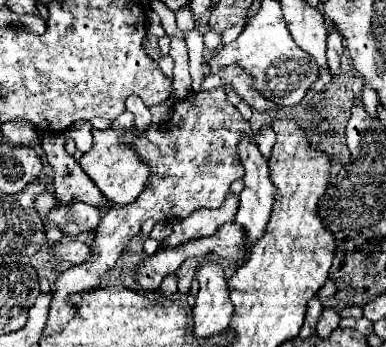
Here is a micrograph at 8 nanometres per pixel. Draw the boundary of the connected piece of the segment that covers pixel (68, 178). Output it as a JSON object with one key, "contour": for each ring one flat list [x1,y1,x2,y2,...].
{"contour":[[56,133,44,135,42,137,42,149,46,153,46,157,48,157,48,163,52,165,52,171,54,171,54,183,52,185,54,185,56,205,68,205,72,199,78,199,94,206,111,205,111,202,102,195,102,191,98,187,94,187,94,183,90,181,90,177,84,175,84,171,78,165,78,161,64,151,64,139,62,139,62,135,56,135]]}

